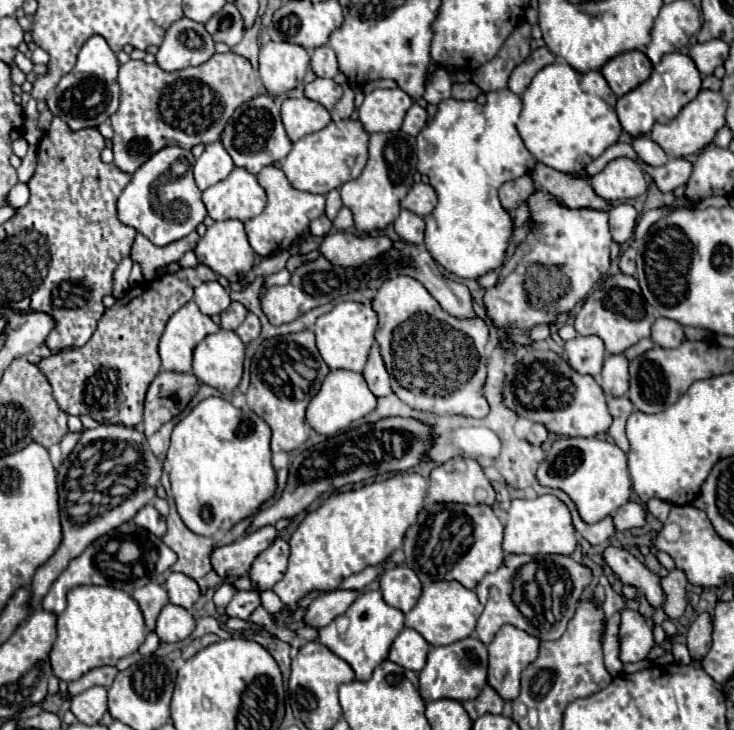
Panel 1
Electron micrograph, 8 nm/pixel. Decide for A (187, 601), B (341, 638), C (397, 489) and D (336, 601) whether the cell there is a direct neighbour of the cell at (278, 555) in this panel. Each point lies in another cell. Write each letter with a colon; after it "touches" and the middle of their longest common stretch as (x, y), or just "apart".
A: apart
B: apart
C: touches (286, 565)
D: apart

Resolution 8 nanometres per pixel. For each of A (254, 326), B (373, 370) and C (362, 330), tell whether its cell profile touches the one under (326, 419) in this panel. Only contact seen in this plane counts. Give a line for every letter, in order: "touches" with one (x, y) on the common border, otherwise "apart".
A: apart
B: touches (368, 385)
C: touches (346, 369)

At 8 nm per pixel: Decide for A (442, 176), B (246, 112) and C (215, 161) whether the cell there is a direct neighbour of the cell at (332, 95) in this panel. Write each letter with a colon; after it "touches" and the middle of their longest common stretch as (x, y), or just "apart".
A: apart
B: apart
C: apart

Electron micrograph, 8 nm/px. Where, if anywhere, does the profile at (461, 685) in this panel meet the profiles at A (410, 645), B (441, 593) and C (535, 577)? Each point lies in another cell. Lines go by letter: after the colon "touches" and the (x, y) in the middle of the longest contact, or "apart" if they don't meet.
A: touches (426, 661)
B: touches (453, 642)
C: touches (480, 640)

